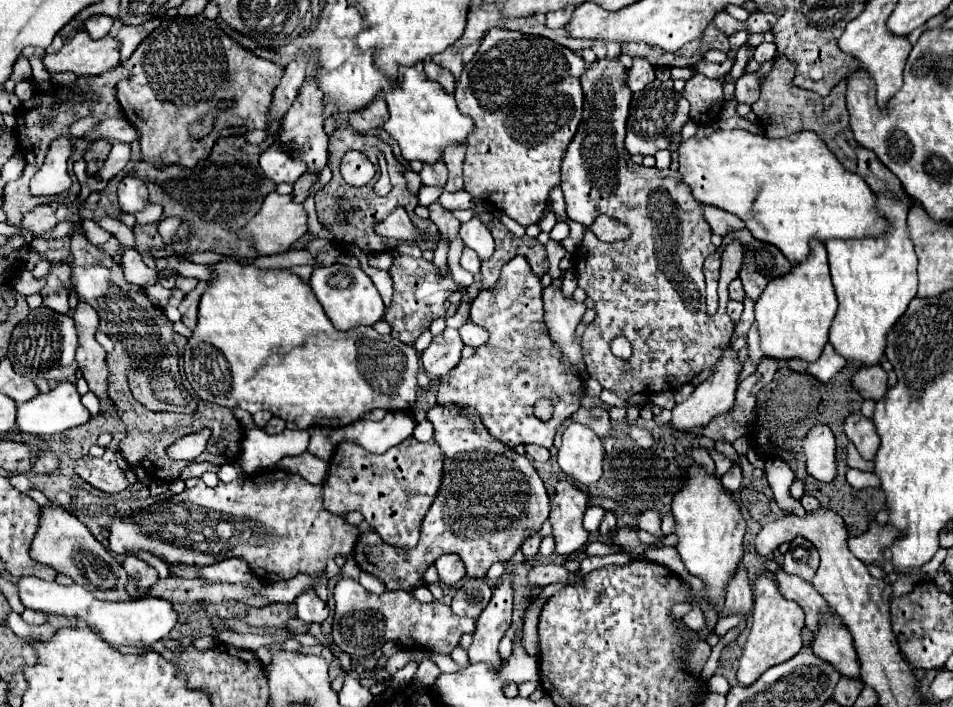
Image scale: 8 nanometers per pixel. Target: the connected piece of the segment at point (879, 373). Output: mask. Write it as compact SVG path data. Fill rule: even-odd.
M880 365L872 367L860 367L854 377L852 377L852 387L864 397L864 399L874 399L880 401L884 393L888 391L886 387L886 371Z

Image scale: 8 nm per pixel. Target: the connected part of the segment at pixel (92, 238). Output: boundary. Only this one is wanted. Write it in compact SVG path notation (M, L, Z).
M84 219L84 221L82 221L82 227L84 227L86 237L88 237L88 241L90 241L92 245L102 245L102 243L106 243L106 241L112 237L108 231L104 231L104 229L102 229L100 225L96 225L94 221Z

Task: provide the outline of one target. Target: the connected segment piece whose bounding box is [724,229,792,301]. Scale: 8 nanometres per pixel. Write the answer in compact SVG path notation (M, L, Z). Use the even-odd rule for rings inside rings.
M748 229L738 231L734 237L726 235L724 241L742 241L744 251L744 263L740 269L740 279L744 283L744 291L750 299L758 299L760 293L764 291L764 287L768 285L770 279L776 279L784 273L788 273L788 269L792 269L790 261L774 247L774 245L766 245L756 241L754 237L750 237ZM756 245L762 245L764 251L754 251Z

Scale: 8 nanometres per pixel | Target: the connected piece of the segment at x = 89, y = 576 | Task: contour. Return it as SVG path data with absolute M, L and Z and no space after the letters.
M48 503L40 507L40 525L34 535L34 543L30 549L30 557L42 565L54 567L58 573L64 573L74 579L74 583L82 585L88 591L112 591L112 601L130 599L124 585L126 585L126 571L124 567L110 555L110 551L94 539L86 525L82 525L72 513L56 503Z

